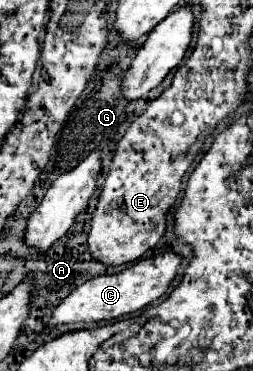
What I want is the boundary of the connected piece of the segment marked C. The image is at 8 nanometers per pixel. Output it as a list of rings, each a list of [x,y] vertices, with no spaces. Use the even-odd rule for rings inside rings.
[[[167,251],[167,253],[159,253],[147,259],[139,259],[137,263],[133,263],[131,267],[113,273],[113,275],[99,275],[95,279],[89,279],[87,283],[79,285],[77,289],[73,289],[53,311],[53,317],[49,321],[49,325],[61,325],[61,323],[79,323],[79,321],[109,321],[109,319],[117,319],[121,315],[127,313],[135,313],[147,305],[151,305],[153,301],[157,301],[161,295],[167,293],[169,285],[173,283],[173,279],[177,277],[177,271],[183,263],[181,253],[175,251]]]

